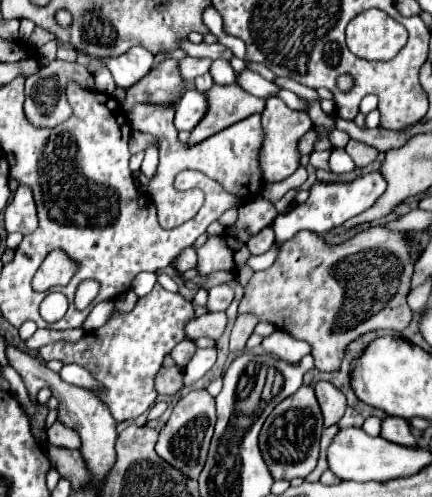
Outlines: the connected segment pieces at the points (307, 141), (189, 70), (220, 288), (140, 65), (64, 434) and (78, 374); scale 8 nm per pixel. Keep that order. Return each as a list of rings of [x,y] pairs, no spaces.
[[[310,129],[298,143],[298,149],[300,149],[300,155],[310,155],[314,151],[314,145],[318,141],[318,133],[314,129]]]
[[[184,57],[184,59],[180,61],[180,73],[182,73],[184,81],[192,83],[196,77],[200,77],[200,75],[208,73],[210,65],[212,65],[212,59],[196,59],[196,57]]]
[[[216,285],[208,291],[206,311],[226,311],[226,307],[234,299],[234,289],[228,285]]]
[[[134,46],[128,49],[124,55],[110,59],[108,69],[116,81],[118,87],[128,89],[130,85],[136,85],[140,77],[146,77],[154,65],[154,55],[146,51],[142,46]]]
[[[54,421],[54,425],[48,429],[48,441],[58,447],[68,447],[68,449],[78,449],[82,445],[82,439],[76,429],[64,425],[62,421]]]
[[[76,363],[64,365],[62,371],[60,371],[60,377],[62,377],[66,383],[100,391],[100,383],[98,383],[96,379],[92,379],[92,375],[90,375],[90,373],[86,371],[86,367],[82,367],[82,365],[76,365]]]

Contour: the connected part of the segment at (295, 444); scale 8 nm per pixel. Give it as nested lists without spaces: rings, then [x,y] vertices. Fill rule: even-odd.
[[[302,385],[294,395],[284,399],[274,411],[268,415],[262,431],[260,431],[260,451],[262,457],[276,481],[280,479],[296,479],[306,477],[314,471],[320,451],[320,435],[322,435],[322,413],[312,387]]]

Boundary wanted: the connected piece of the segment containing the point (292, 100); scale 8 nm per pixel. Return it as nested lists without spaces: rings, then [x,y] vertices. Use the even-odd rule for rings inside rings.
[[[280,89],[277,95],[290,109],[298,109],[298,111],[306,111],[306,105],[298,99],[298,95],[294,95],[292,91]]]

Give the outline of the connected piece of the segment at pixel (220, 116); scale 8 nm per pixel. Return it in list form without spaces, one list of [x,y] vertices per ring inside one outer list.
[[[214,85],[206,93],[206,97],[212,103],[212,109],[208,109],[208,117],[204,117],[204,121],[200,121],[200,125],[196,125],[196,129],[192,129],[188,145],[194,145],[194,143],[230,127],[232,123],[238,123],[240,119],[246,119],[248,115],[262,113],[264,105],[266,105],[264,99],[250,95],[240,85],[230,85],[230,87]]]

